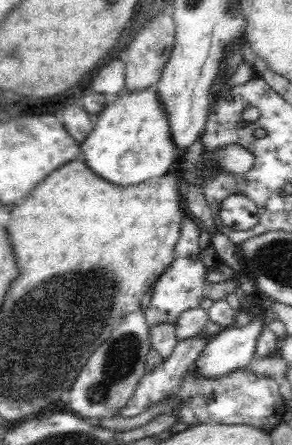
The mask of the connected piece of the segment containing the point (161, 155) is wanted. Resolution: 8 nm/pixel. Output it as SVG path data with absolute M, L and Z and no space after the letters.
M156 89L125 92L94 119L94 129L79 145L84 165L97 177L119 188L137 186L165 176L169 166L177 159L177 149L169 139L166 116L157 100Z

